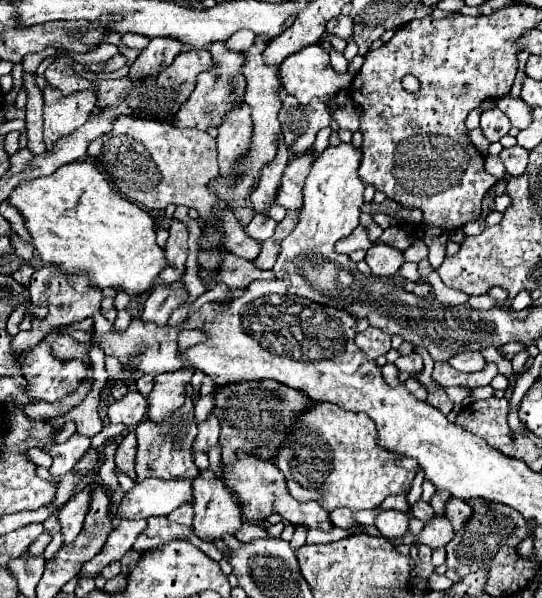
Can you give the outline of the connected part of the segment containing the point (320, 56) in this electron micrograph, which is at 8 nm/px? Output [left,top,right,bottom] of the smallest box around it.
[279,47,353,103]

